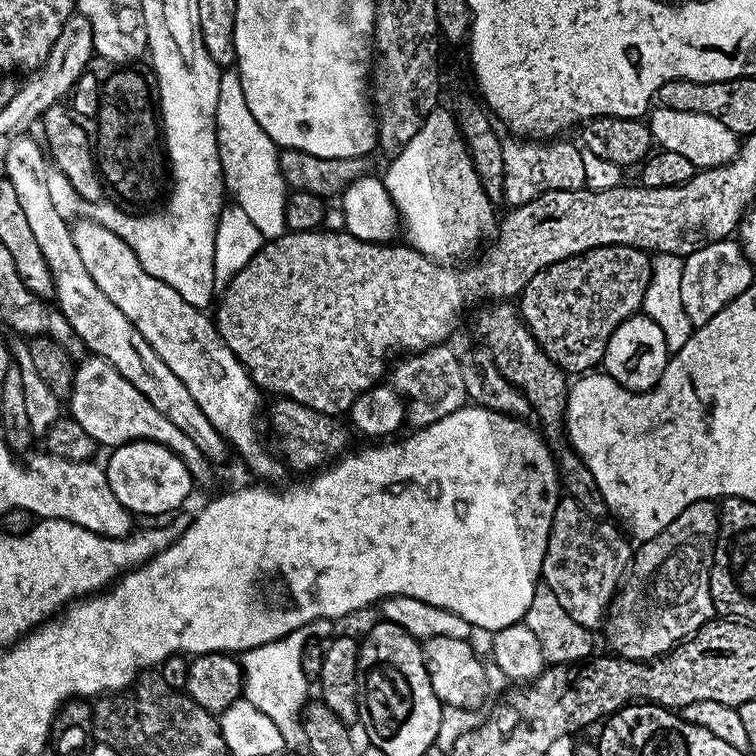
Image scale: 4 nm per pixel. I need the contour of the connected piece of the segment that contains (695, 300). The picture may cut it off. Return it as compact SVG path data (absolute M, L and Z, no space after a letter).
M735 239L719 240L694 250L694 254L683 257L682 266L682 310L690 318L693 329L701 328L722 306L742 294L742 290L753 287L754 266L744 256L744 249Z

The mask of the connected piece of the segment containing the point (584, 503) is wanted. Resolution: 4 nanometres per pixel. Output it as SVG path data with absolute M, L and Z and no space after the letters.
M496 302L491 306L484 306L479 309L480 317L476 320L476 332L481 336L483 347L492 354L492 360L502 370L502 374L513 386L521 392L528 400L531 411L536 412L540 419L539 427L542 435L550 445L559 479L562 481L562 488L566 491L567 499L578 502L586 514L597 518L604 518L609 515L606 502L590 474L590 470L580 461L579 454L572 449L572 445L566 439L564 426L564 408L568 404L569 381L566 374L558 367L553 360L538 346L536 339L530 334L525 326L523 318L511 303Z

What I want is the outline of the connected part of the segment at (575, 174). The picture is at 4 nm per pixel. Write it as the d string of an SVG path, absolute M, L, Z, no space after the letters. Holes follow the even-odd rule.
M564 138L555 142L503 141L502 162L504 163L504 200L509 205L525 204L538 198L543 192L570 190L585 187L586 171L582 162L581 149L567 144ZM520 143L520 144L515 144ZM532 143L532 144L524 144Z

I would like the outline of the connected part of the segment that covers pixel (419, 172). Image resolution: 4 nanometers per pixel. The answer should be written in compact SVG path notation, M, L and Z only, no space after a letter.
M437 106L430 115L425 116L424 125L418 130L418 134L414 134L414 138L406 142L401 152L391 157L387 163L388 169L382 172L382 179L396 208L403 235L404 232L408 235L406 240L411 247L417 248L431 260L456 262L459 256L466 255L479 242L484 228L493 227L493 201L484 193L476 167L472 165L472 158L460 135L460 128L456 125L455 115L449 109L447 112L444 106Z

